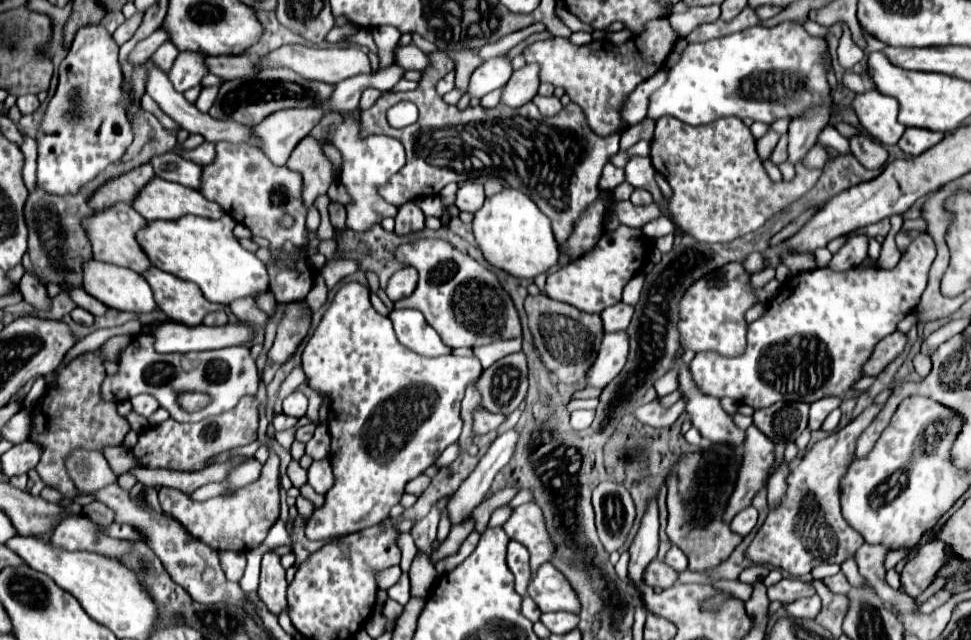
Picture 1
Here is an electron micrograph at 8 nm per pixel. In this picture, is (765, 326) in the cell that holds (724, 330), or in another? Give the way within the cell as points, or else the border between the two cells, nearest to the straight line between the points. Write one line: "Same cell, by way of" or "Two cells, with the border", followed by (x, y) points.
Two cells, with the border (696, 353), (702, 351), (717, 351), (718, 353), (727, 356), (741, 355), (742, 353), (744, 353), (747, 345), (746, 335), (749, 324)

